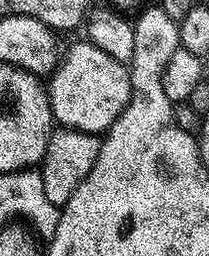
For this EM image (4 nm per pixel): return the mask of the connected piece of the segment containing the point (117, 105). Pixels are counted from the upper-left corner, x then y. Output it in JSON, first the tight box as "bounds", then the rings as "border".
{"bounds":[46,40,131,135],"border":[[[89,40],[82,41],[62,51],[49,75],[46,88],[51,98],[51,113],[60,127],[102,135],[129,104],[131,76],[124,63],[113,60],[113,56],[101,52]]]}

